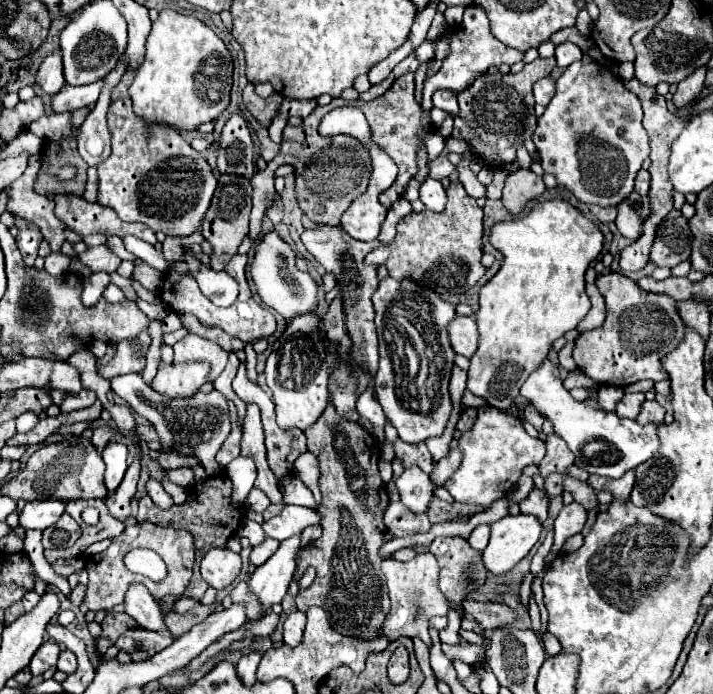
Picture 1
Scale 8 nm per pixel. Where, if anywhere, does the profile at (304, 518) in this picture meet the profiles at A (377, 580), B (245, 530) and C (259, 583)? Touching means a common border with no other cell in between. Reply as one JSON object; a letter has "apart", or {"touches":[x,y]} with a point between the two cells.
{"A":{"touches":[318,515]},"B":{"touches":[263,530]},"C":{"touches":[289,537]}}

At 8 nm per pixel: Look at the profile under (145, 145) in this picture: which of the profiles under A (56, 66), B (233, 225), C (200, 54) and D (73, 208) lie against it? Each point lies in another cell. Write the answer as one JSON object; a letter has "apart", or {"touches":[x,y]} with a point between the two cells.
{"A":"apart","B":{"touches":[209,204]},"C":{"touches":[147,119]},"D":{"touches":[123,219]}}

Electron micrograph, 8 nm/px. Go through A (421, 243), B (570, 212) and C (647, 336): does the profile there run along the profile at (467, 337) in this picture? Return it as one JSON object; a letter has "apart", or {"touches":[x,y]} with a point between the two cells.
{"A":"apart","B":{"touches":[478,337]},"C":"apart"}

